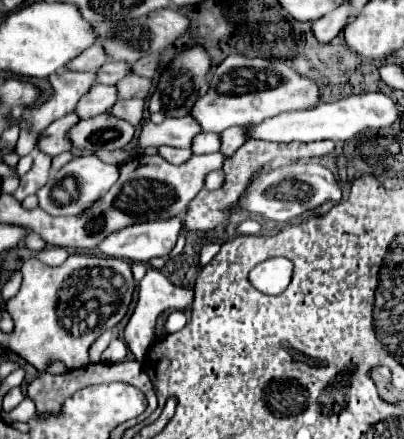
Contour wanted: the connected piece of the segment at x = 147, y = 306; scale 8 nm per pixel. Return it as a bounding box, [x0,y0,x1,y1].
[125,268,193,362]

